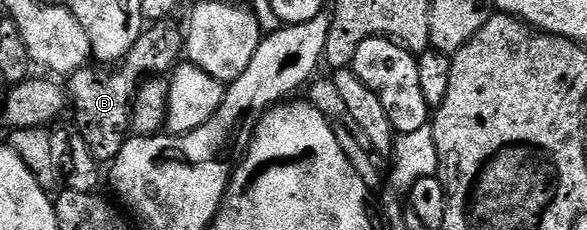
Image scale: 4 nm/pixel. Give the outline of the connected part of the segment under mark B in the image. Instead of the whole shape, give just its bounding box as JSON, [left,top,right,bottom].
[67,20,185,163]

